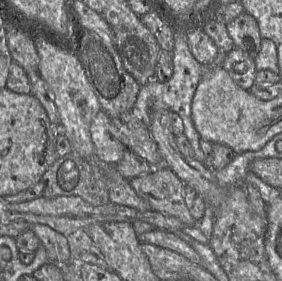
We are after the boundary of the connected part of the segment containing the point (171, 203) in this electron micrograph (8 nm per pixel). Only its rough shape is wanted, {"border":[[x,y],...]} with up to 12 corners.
{"border":[[168,167],[129,183],[151,210],[198,222],[185,184]]}

